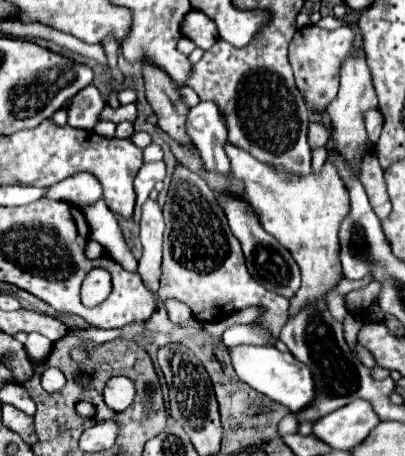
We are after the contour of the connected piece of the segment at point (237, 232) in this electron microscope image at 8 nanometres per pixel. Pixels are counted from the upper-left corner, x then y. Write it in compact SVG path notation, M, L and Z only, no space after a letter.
M224 198L222 206L224 206L228 224L230 224L234 236L242 244L246 266L248 266L248 272L252 274L252 278L256 282L260 282L266 290L276 292L278 296L284 296L286 300L292 300L292 296L296 296L296 292L300 288L300 268L294 262L294 258L290 256L290 252L260 226L256 216L250 212L250 208L244 202L234 200L234 198Z

